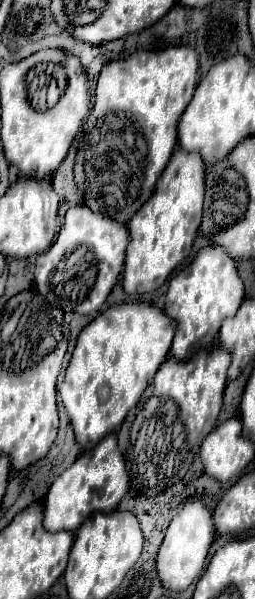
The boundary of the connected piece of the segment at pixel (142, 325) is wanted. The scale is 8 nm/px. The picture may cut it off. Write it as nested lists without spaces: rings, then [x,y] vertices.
[[[121,303],[121,305],[113,305],[101,311],[79,333],[65,379],[59,387],[59,395],[71,419],[75,439],[85,451],[93,449],[107,433],[115,431],[127,417],[129,409],[135,407],[135,403],[141,399],[141,393],[145,391],[149,379],[157,373],[161,363],[167,359],[175,329],[177,329],[177,323],[169,319],[161,309],[149,303]]]

